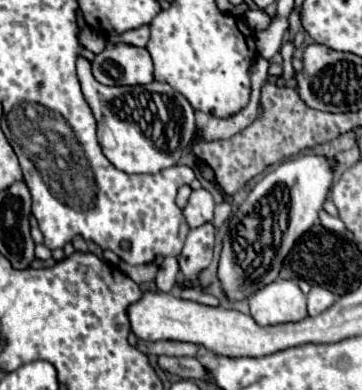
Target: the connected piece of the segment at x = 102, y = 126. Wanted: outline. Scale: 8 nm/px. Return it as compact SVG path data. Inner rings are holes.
M84 57L78 59L78 79L82 85L82 93L88 99L90 107L94 111L96 123L98 123L98 143L114 167L118 167L120 171L126 171L126 173L158 173L180 161L180 157L184 155L184 149L188 147L188 143L196 131L194 111L192 111L192 105L186 101L186 97L176 93L168 83L160 83L160 81L152 81L148 85L136 85L136 87L100 85L92 77L90 63Z

